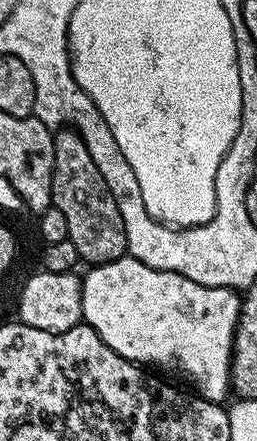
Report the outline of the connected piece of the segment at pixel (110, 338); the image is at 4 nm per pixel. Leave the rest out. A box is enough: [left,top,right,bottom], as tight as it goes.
[82,254,241,402]

